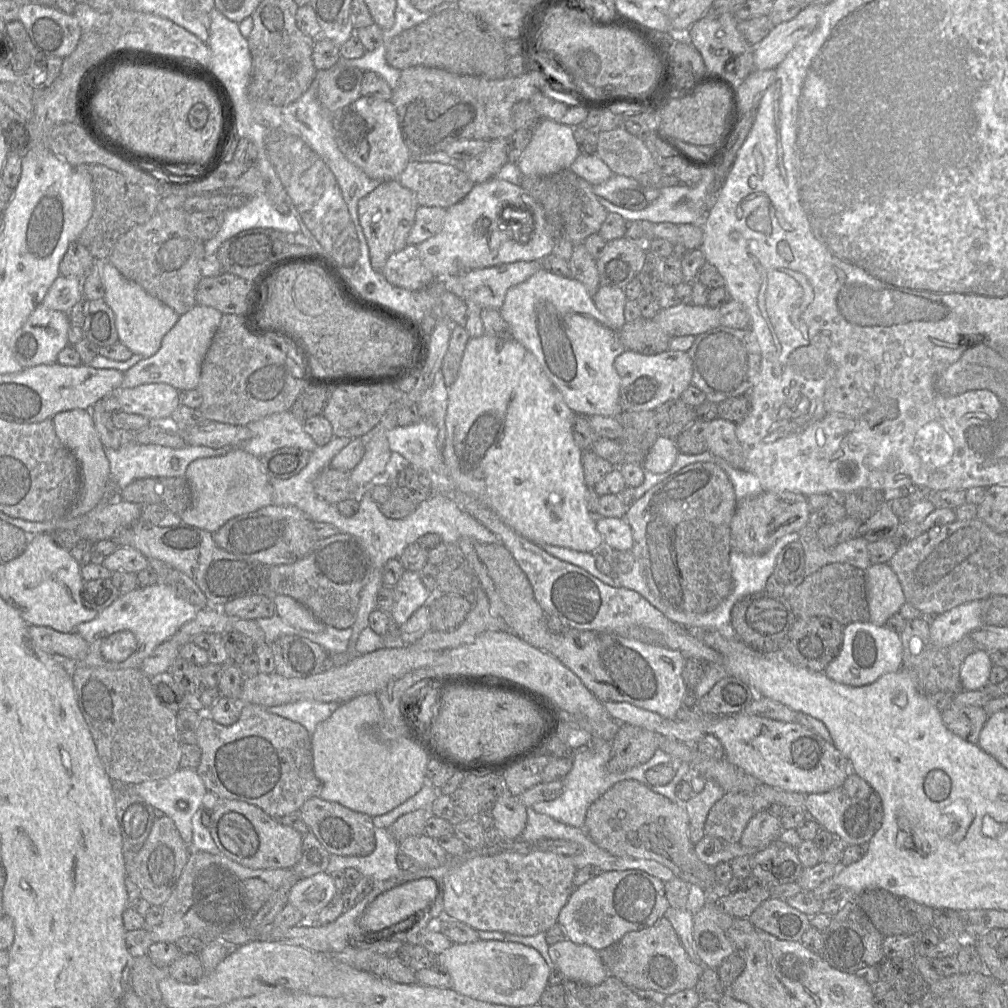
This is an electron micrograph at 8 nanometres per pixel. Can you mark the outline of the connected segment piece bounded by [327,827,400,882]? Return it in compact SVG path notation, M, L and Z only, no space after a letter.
M374 827L376 845L368 856L330 855L327 873L354 868L364 877L380 882L396 878L400 868L396 857L400 852L399 843L395 841L387 828Z

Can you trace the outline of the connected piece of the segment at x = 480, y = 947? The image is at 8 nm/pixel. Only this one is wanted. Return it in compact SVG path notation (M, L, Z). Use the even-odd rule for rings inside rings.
M477 940L472 943L452 943L436 956L436 962L449 973L451 989L470 998L510 1007L539 1004L540 997L549 985L550 968L534 948L520 943Z

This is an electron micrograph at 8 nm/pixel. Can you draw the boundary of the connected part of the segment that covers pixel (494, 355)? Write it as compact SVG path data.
M483 334L470 338L465 347L455 382L448 388L448 404L445 415L446 439L442 459L452 486L473 497L491 509L507 526L525 539L537 545L553 545L581 552L593 553L603 543L603 536L596 527L596 520L588 510L588 492L582 465L583 451L576 444L572 426L574 413L565 403L561 393L547 377L537 358L513 338L500 339Z

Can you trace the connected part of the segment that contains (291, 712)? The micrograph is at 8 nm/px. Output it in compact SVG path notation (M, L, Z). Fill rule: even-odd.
M302 700L279 706L266 707L266 710L301 724L312 736L317 725L328 719L340 704L337 702Z

